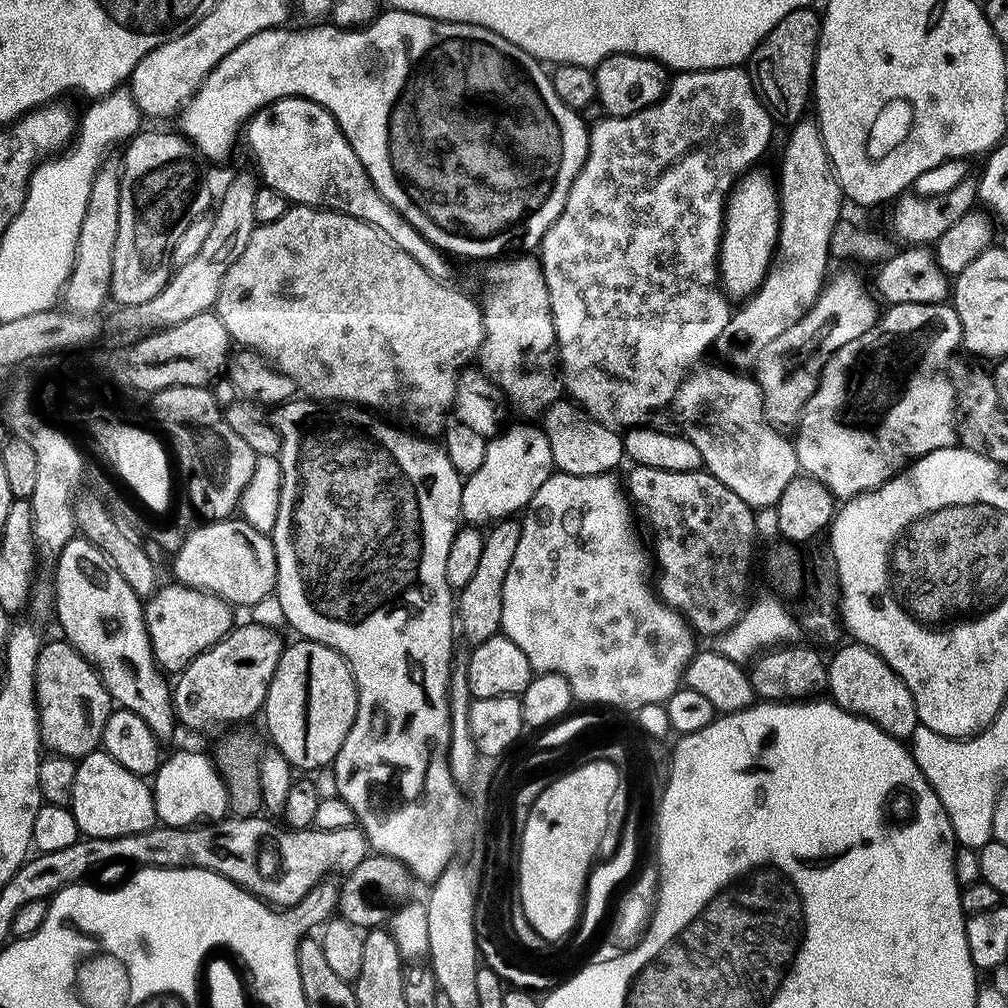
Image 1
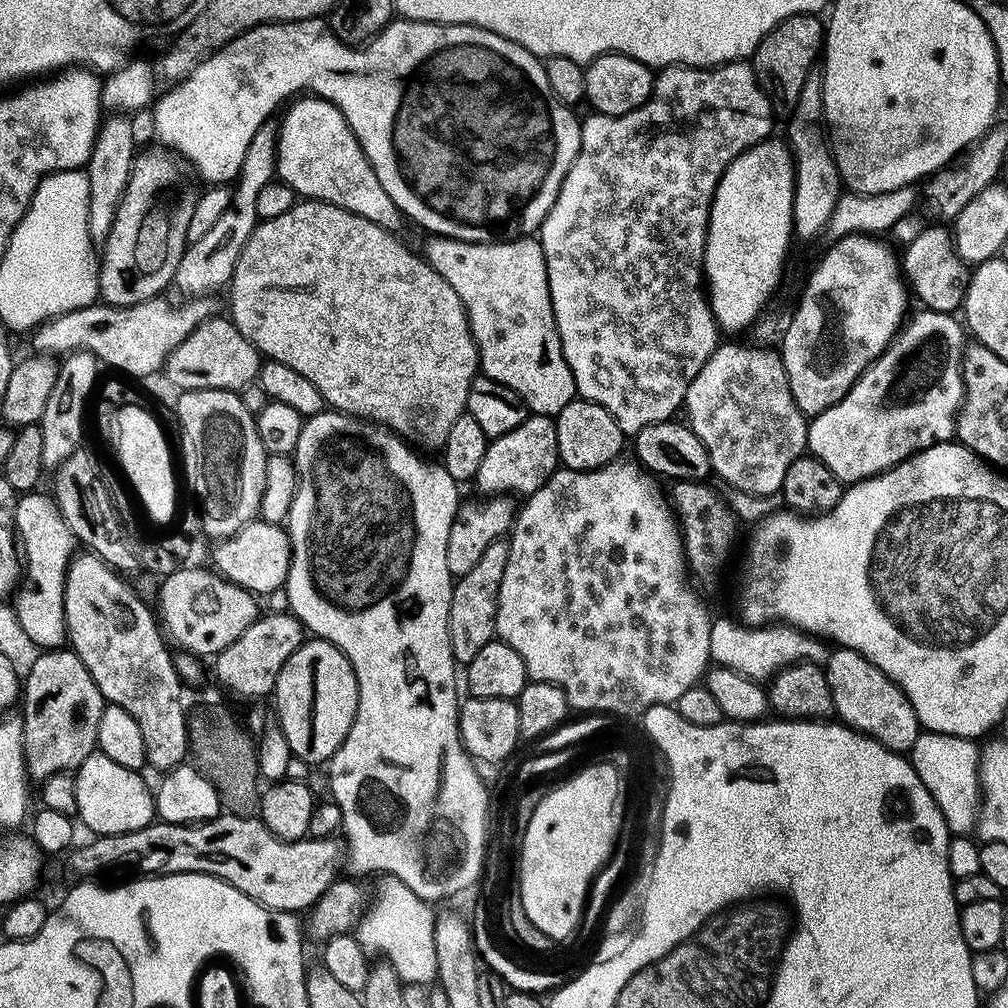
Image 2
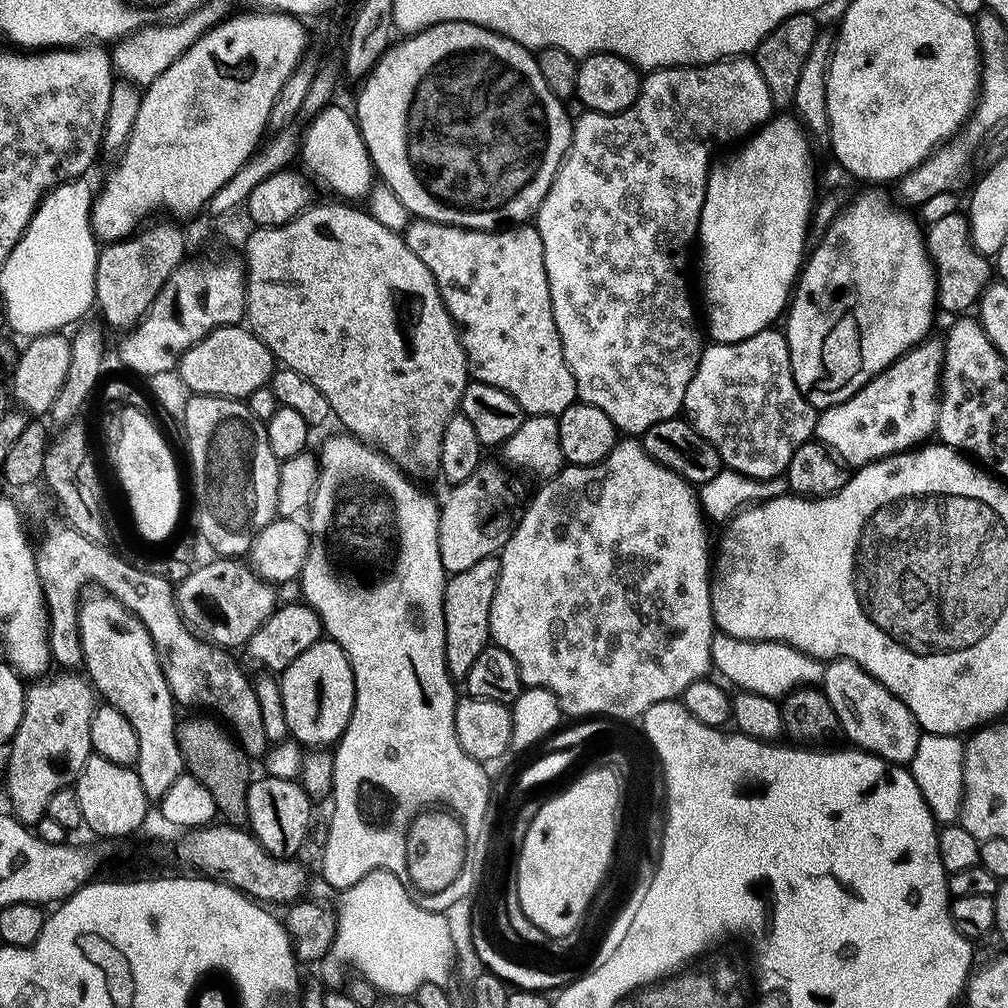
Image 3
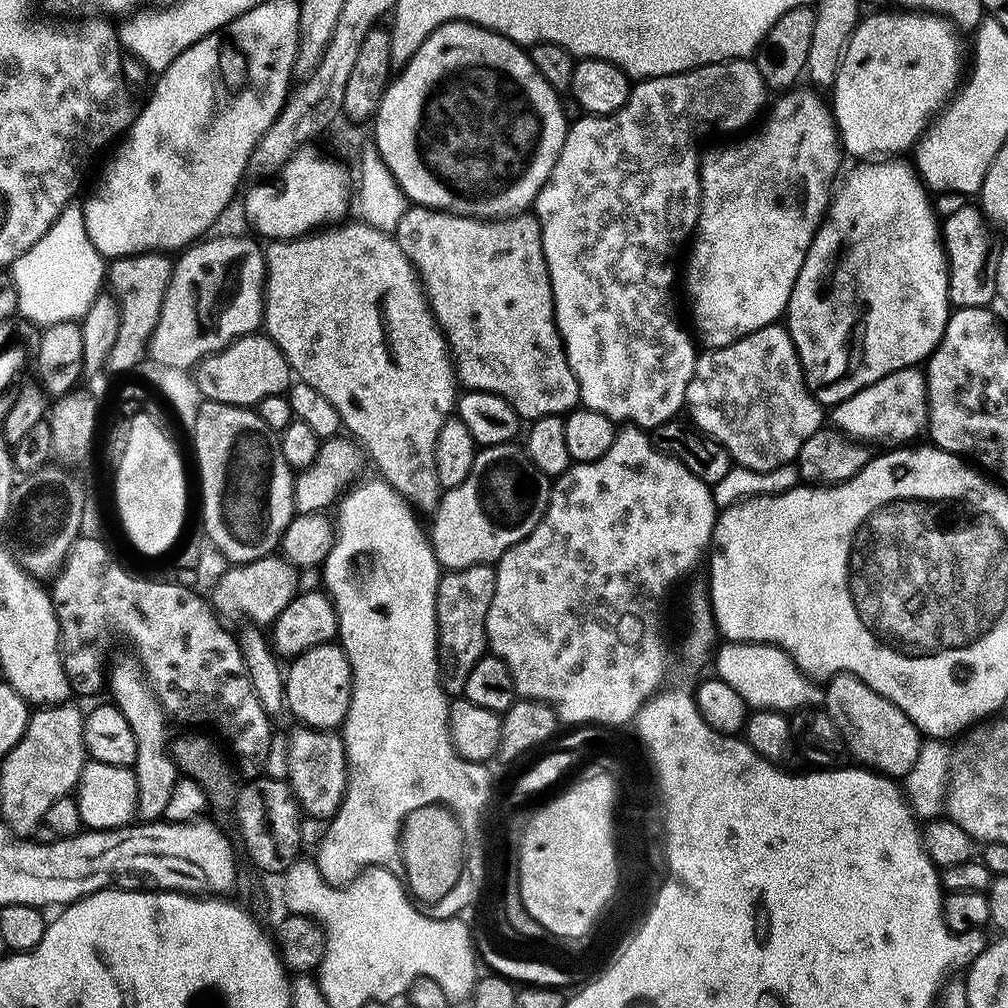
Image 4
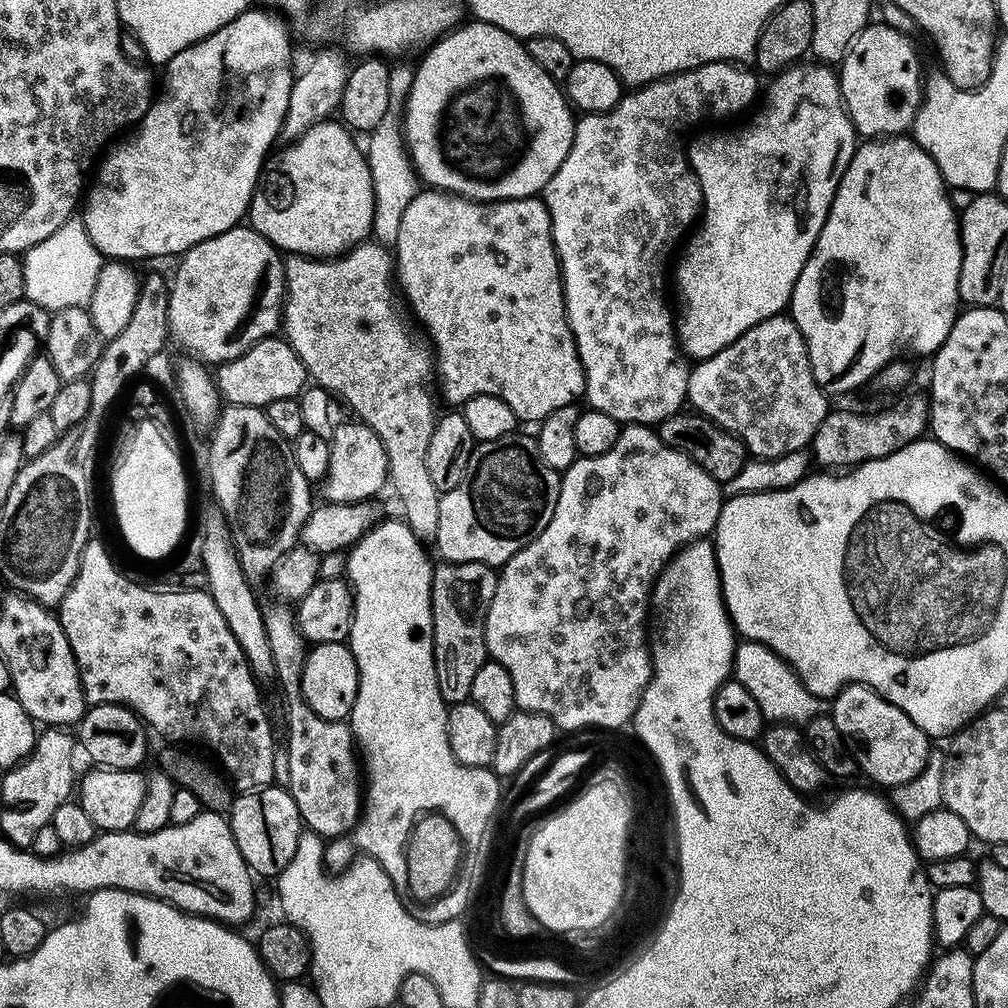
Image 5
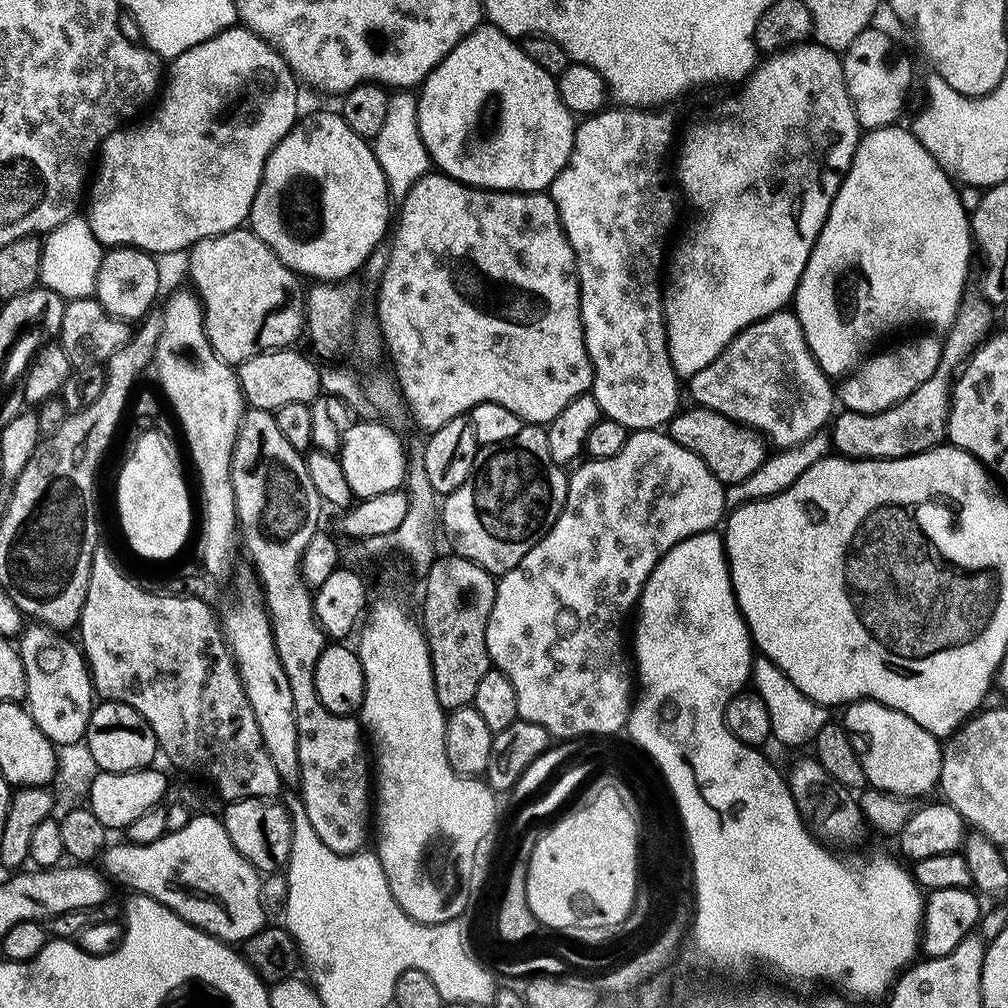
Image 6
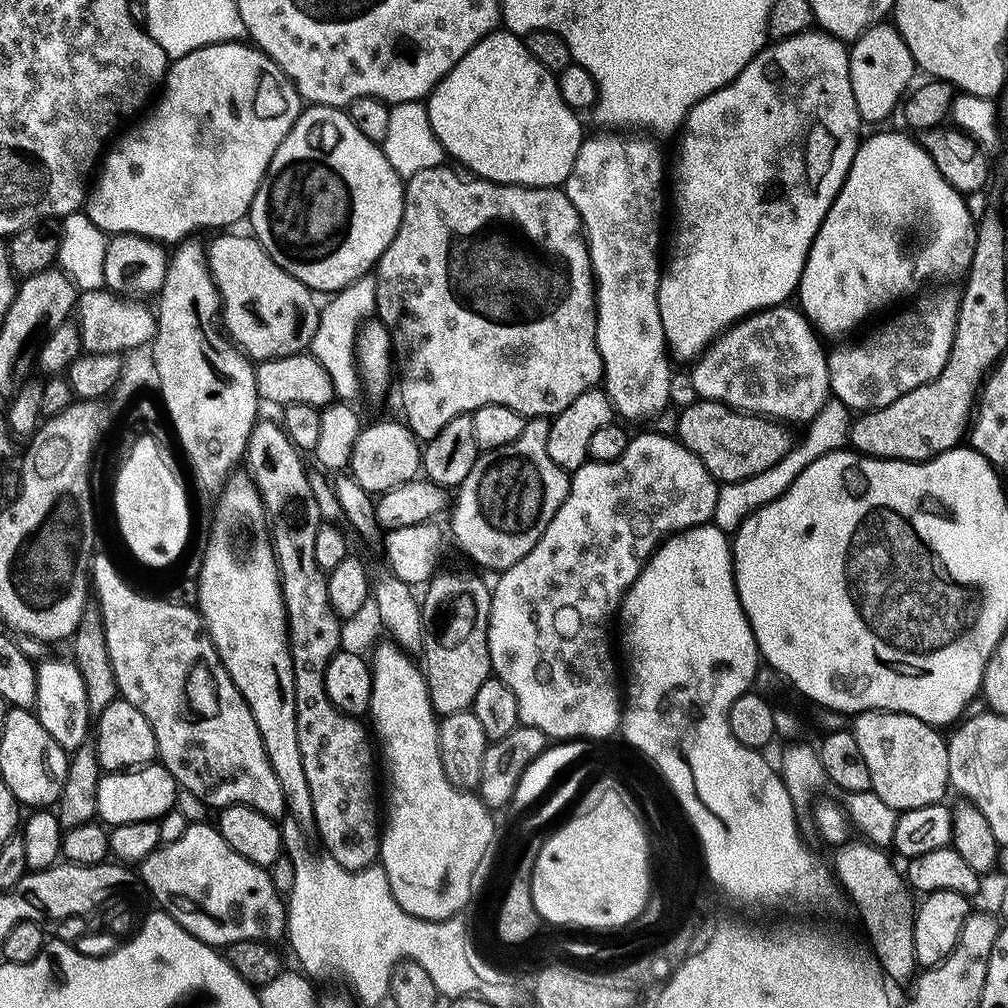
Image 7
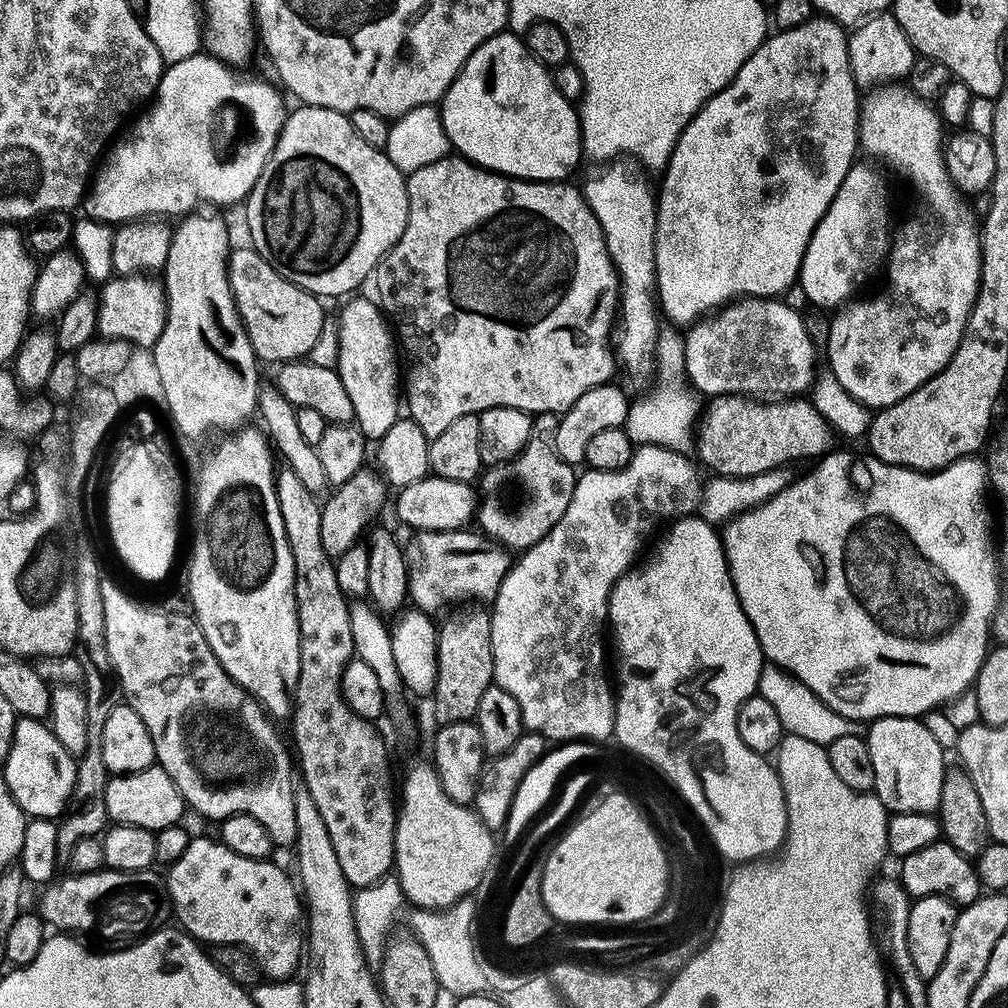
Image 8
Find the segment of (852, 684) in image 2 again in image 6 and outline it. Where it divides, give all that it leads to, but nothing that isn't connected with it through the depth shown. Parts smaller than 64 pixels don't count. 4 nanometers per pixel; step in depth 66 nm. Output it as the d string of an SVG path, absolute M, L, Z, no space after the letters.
M854 700L843 712L842 727L854 746L854 754L858 754L858 762L862 762L868 784L875 791L913 798L924 796L939 785L944 753L941 741L930 730L876 700Z

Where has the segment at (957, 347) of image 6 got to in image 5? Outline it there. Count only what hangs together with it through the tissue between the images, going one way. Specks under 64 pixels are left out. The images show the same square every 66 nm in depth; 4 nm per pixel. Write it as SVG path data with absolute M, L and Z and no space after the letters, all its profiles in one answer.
M923 395L912 396L905 404L896 404L885 412L878 412L874 416L863 416L860 412L836 412L830 410L826 418L818 426L816 433L812 435L810 456L813 461L820 463L824 470L848 470L857 464L864 464L868 460L877 460L883 456L894 454L898 449L912 444L921 439L929 431L928 426L928 401Z

